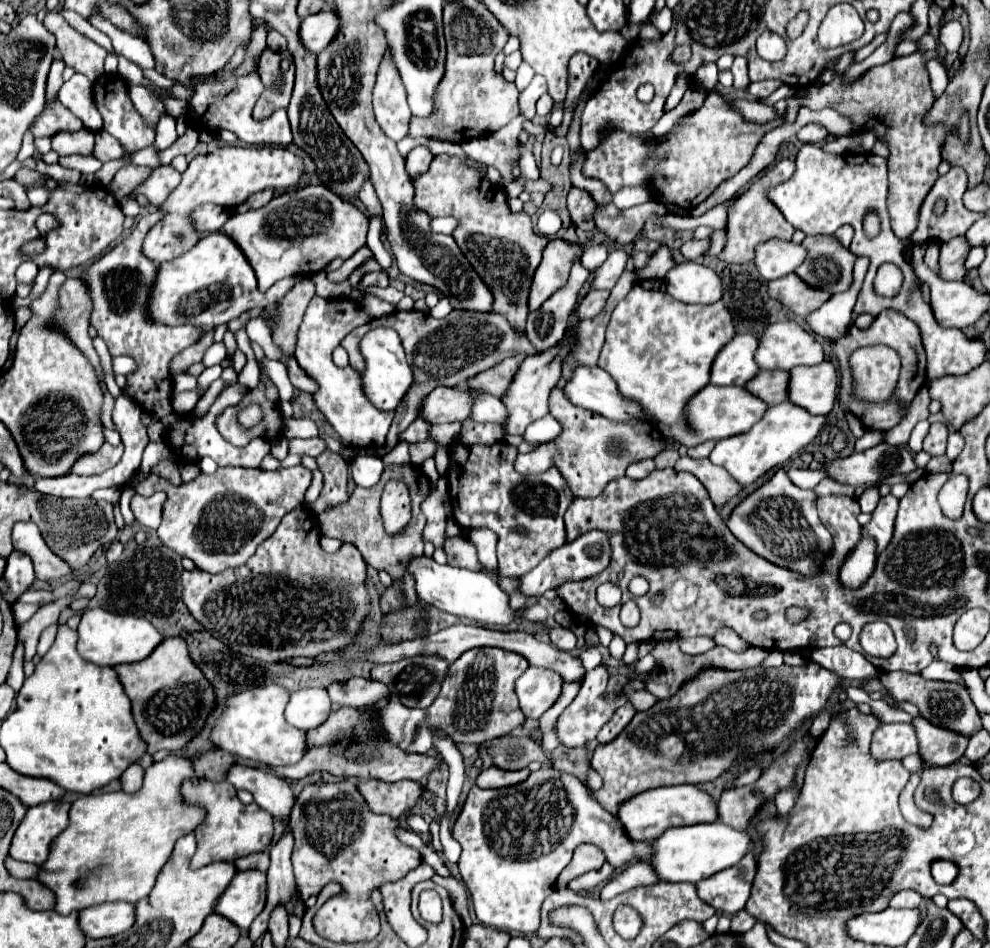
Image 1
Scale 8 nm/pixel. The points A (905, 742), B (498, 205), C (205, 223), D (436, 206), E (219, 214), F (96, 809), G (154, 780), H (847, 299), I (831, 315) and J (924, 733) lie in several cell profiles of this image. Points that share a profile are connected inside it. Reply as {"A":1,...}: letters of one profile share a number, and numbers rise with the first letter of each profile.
{"A":1,"B":2,"C":3,"D":2,"E":3,"F":4,"G":4,"H":5,"I":5,"J":6}

